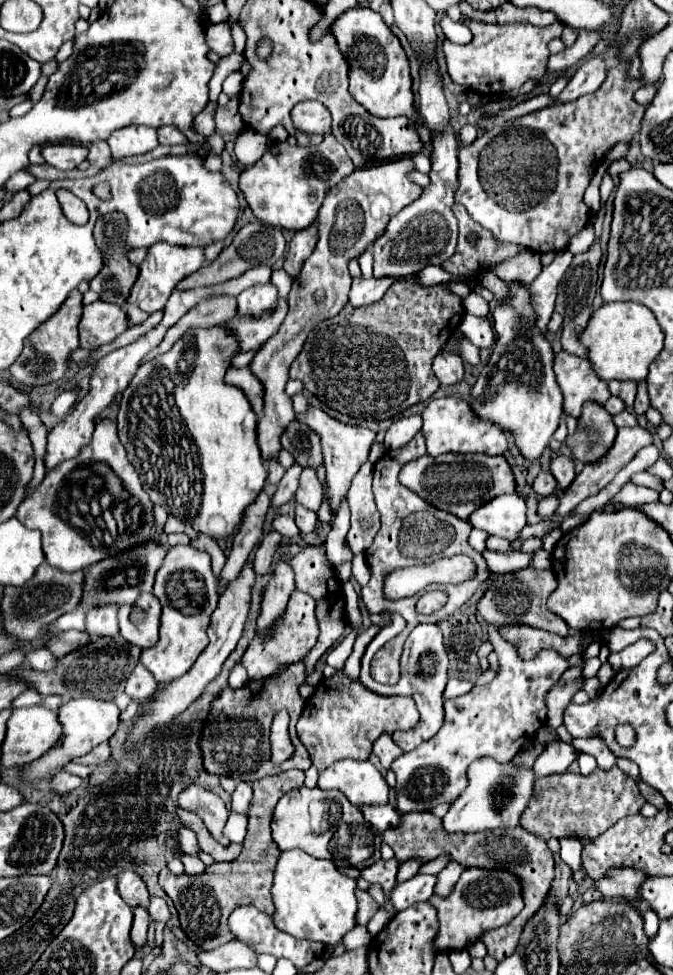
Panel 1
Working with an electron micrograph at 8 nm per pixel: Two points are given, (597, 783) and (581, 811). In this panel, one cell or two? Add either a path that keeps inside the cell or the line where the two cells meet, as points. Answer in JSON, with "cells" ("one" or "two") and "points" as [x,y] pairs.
{"cells":"one","points":[[585,793]]}

